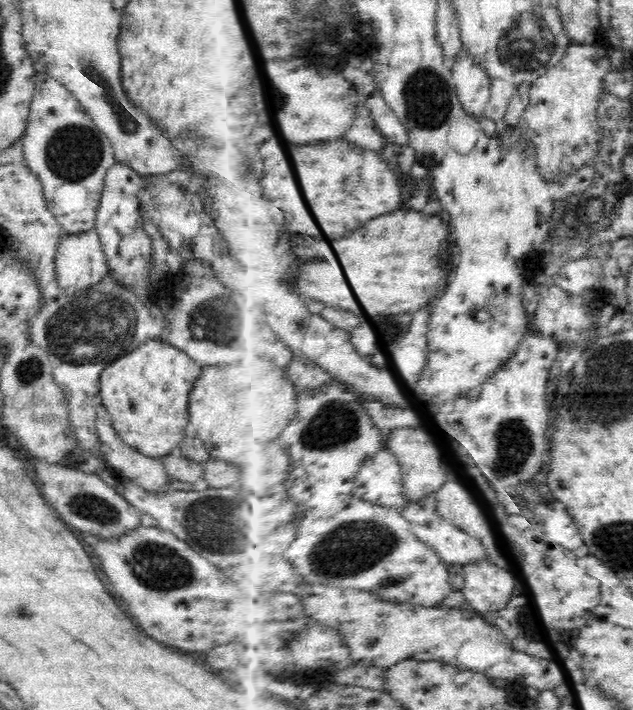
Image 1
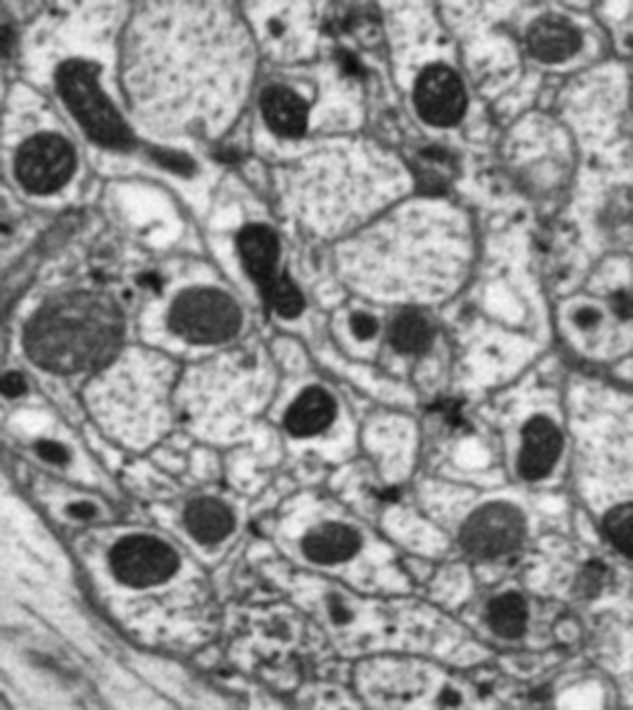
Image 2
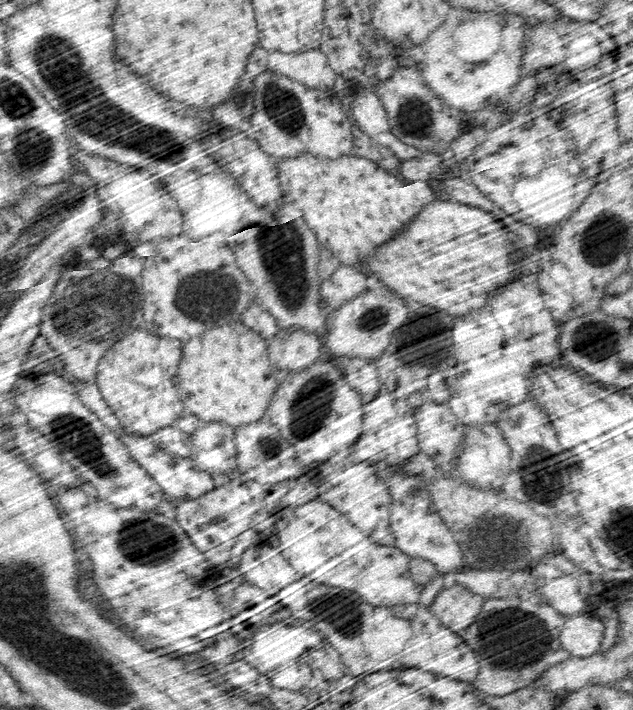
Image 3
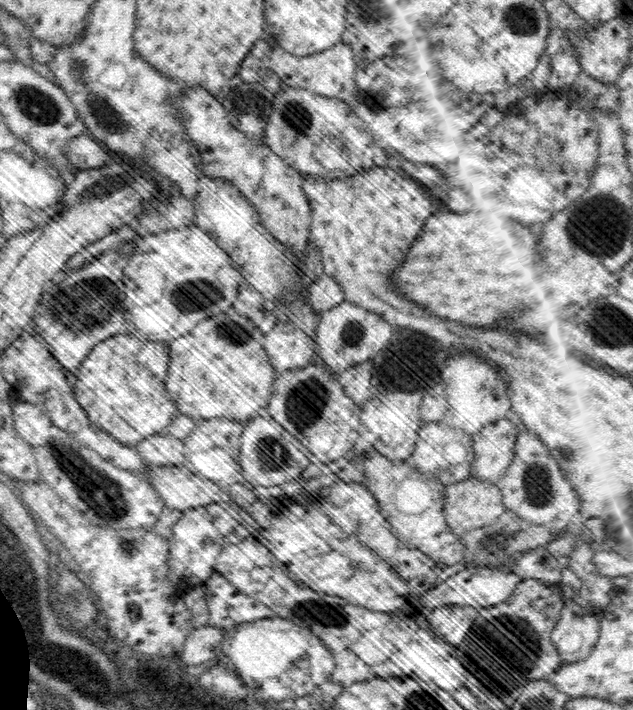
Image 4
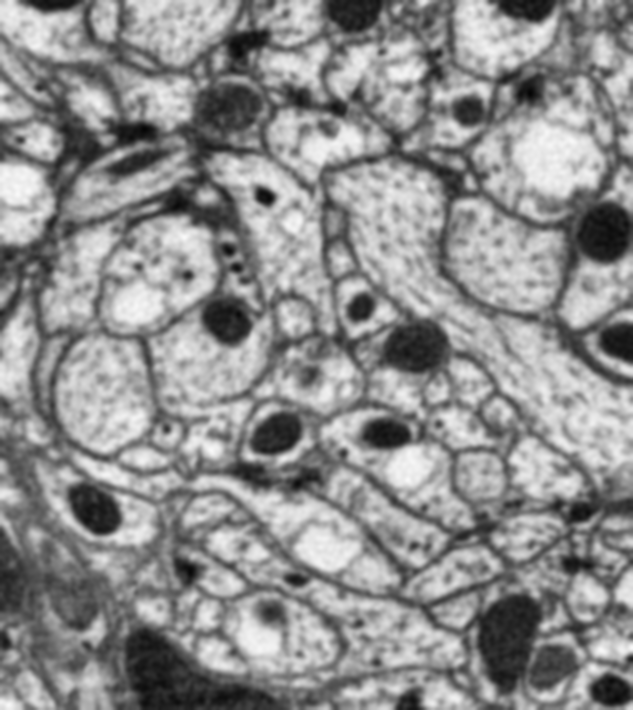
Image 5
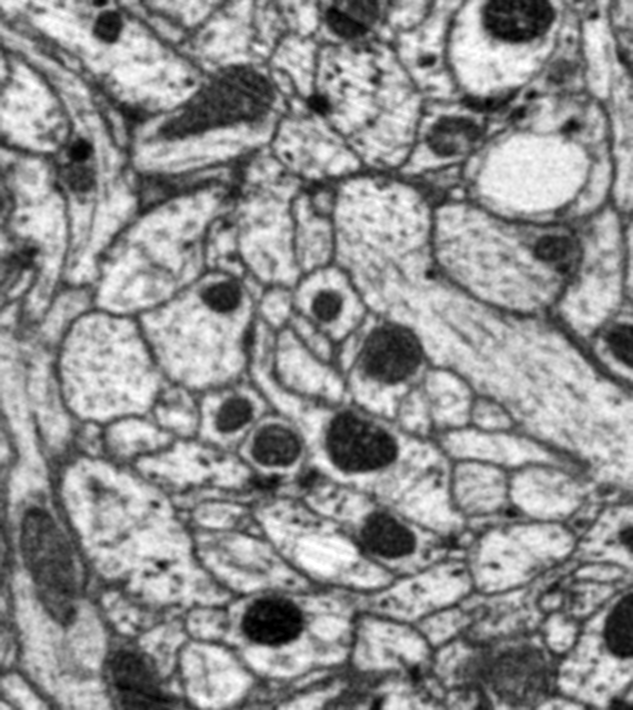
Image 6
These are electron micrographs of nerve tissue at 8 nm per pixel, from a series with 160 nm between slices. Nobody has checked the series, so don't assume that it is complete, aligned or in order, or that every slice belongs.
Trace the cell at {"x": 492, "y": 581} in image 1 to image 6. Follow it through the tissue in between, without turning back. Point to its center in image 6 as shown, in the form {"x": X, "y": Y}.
{"x": 444, "y": 627}

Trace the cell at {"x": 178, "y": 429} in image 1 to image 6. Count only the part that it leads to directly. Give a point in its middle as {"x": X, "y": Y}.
{"x": 109, "y": 371}

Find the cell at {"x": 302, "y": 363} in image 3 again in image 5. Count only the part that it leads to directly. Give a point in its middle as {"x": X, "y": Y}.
{"x": 295, "y": 319}

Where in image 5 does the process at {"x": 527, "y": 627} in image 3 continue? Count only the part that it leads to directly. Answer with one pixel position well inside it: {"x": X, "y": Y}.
{"x": 525, "y": 605}

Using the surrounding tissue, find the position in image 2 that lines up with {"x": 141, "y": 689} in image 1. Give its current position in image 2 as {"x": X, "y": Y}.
{"x": 127, "y": 687}

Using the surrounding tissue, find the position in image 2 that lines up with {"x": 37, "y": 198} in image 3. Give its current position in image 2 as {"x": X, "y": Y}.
{"x": 44, "y": 207}

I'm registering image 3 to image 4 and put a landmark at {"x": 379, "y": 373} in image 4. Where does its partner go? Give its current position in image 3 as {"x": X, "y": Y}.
{"x": 391, "y": 352}

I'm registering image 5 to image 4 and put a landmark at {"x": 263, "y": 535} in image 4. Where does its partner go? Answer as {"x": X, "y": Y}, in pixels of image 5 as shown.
{"x": 261, "y": 518}

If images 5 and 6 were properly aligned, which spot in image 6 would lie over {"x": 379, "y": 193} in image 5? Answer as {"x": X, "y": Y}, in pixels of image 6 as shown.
{"x": 353, "y": 201}

